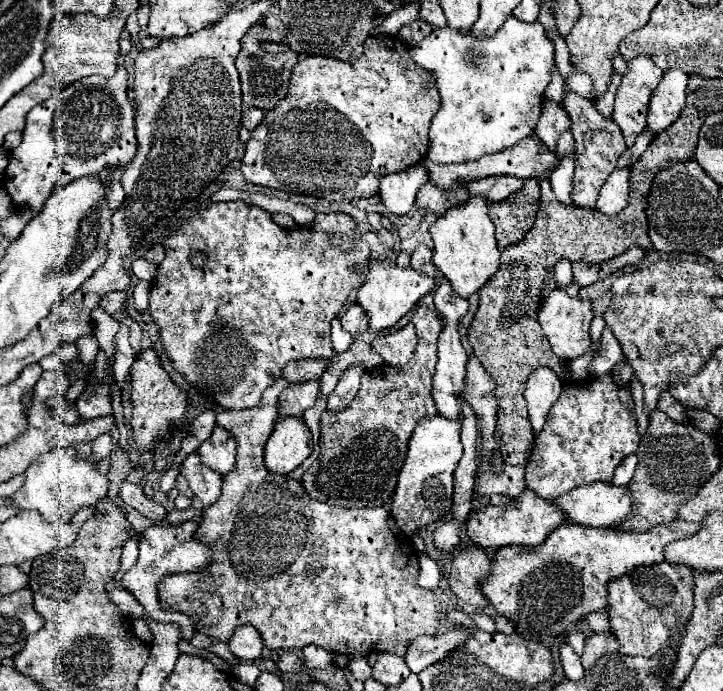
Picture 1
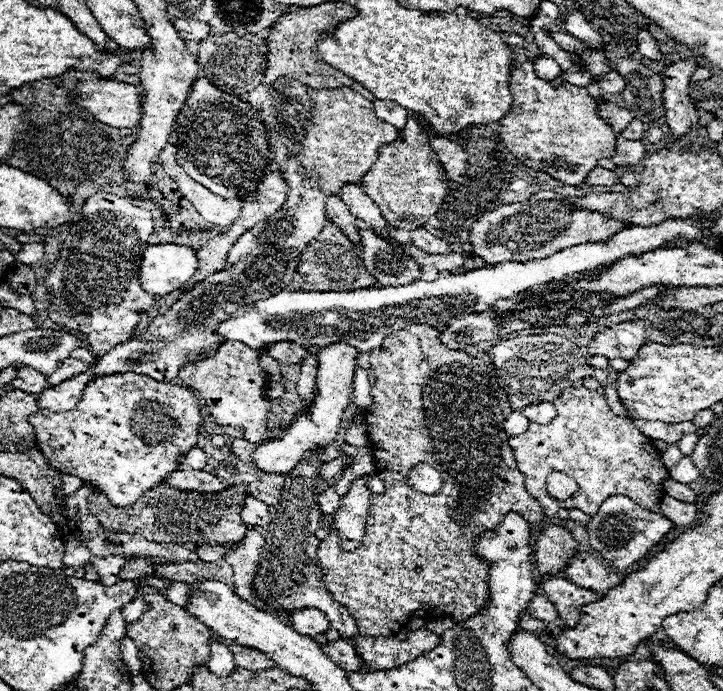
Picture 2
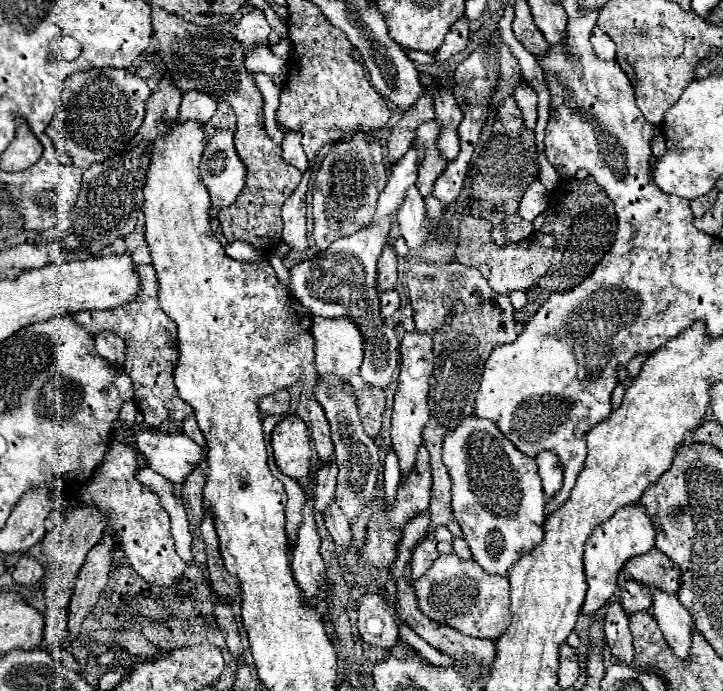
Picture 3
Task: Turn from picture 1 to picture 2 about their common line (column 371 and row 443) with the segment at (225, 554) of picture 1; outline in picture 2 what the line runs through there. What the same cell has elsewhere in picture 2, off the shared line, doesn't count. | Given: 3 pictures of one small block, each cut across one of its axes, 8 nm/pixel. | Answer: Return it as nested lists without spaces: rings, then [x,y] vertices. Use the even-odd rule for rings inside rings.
[[[584,386],[566,388],[556,400],[556,418],[550,424],[530,424],[520,436],[512,436],[508,444],[512,446],[518,470],[524,474],[526,490],[532,498],[540,500],[542,512],[554,518],[560,508],[582,510],[594,516],[600,504],[612,496],[628,496],[638,506],[652,510],[660,504],[664,494],[664,480],[670,476],[662,464],[660,452],[654,442],[650,442],[640,430],[626,418],[618,418],[610,412],[606,398],[596,390]],[[560,470],[574,474],[580,482],[580,492],[566,502],[556,502],[546,492],[548,472]]]

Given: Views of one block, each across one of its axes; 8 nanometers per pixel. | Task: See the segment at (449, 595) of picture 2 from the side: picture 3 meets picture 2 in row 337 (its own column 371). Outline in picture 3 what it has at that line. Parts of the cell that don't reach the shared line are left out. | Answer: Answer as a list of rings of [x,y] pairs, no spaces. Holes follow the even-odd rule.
[[[352,374],[348,378],[348,384],[352,384],[352,392],[356,392],[356,408],[360,412],[364,432],[372,438],[378,436],[382,428],[382,414],[386,408],[384,392],[380,388],[366,386],[358,374]]]

